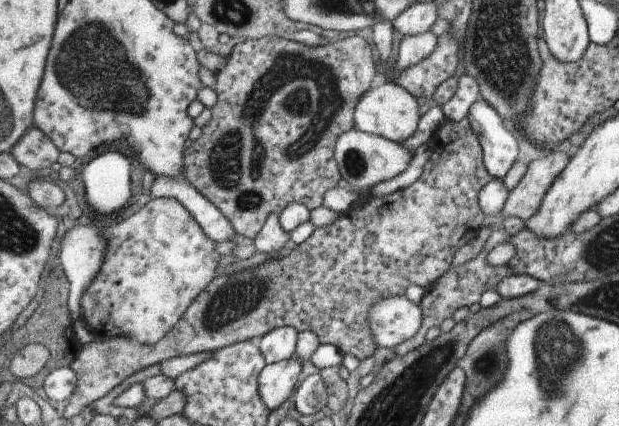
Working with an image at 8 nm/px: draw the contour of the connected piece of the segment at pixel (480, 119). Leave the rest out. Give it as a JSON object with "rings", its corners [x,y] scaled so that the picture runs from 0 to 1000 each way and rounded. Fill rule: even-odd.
{"rings":[[[774,225],[756,254],[753,277],[780,347],[780,380],[800,420],[814,420],[838,371],[838,324],[809,265]]]}

